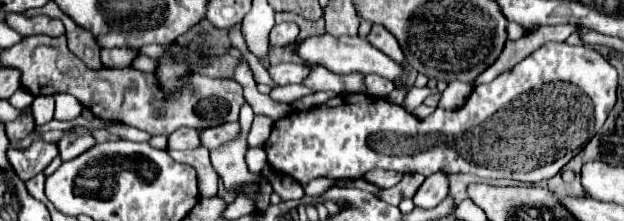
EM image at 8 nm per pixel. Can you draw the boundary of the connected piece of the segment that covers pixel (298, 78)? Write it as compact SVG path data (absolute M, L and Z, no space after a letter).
M278 63L268 67L268 75L276 85L290 85L290 83L302 83L306 77L306 65L294 65L294 63Z

